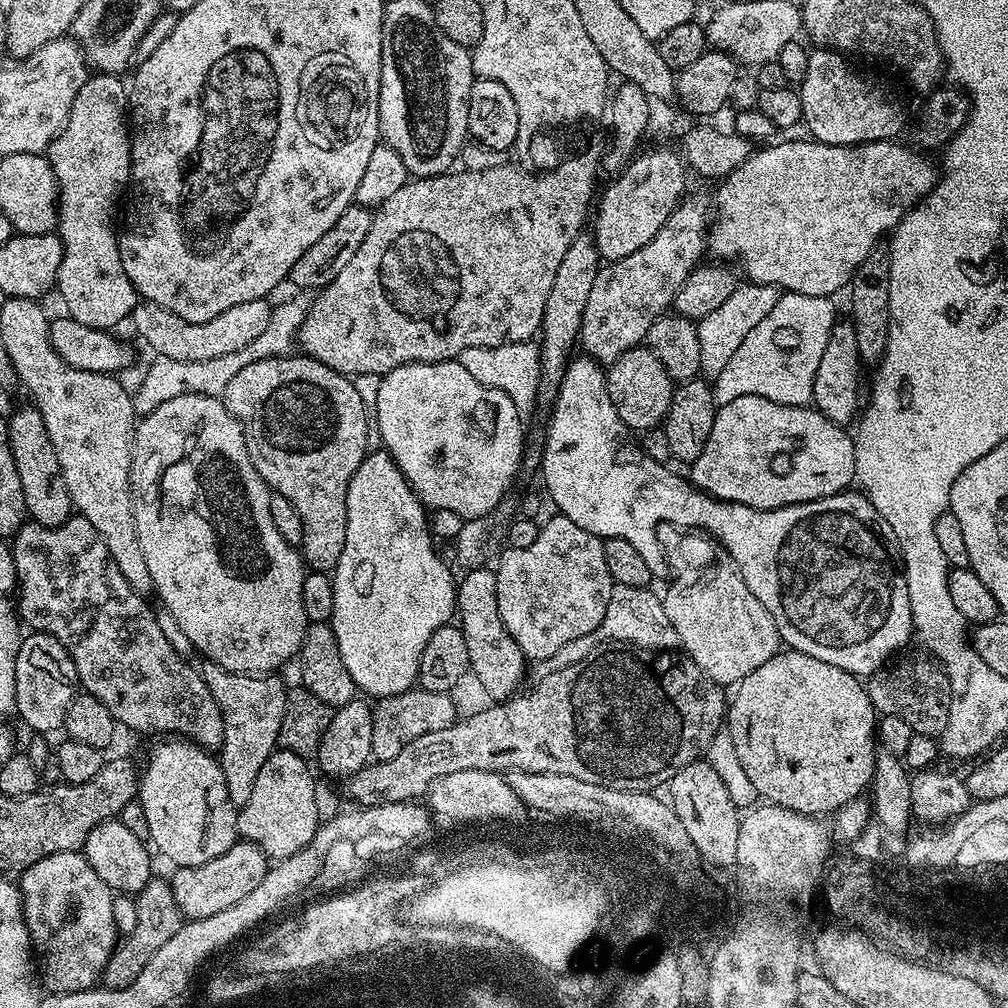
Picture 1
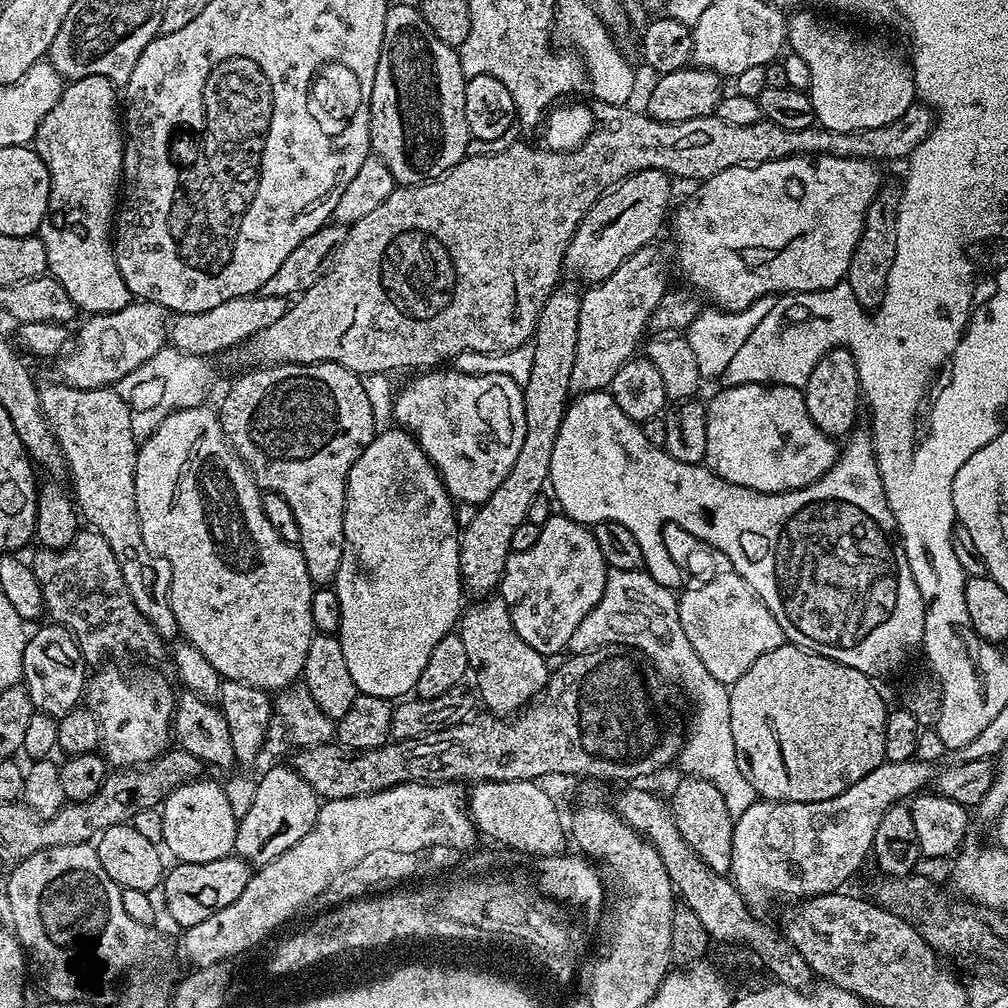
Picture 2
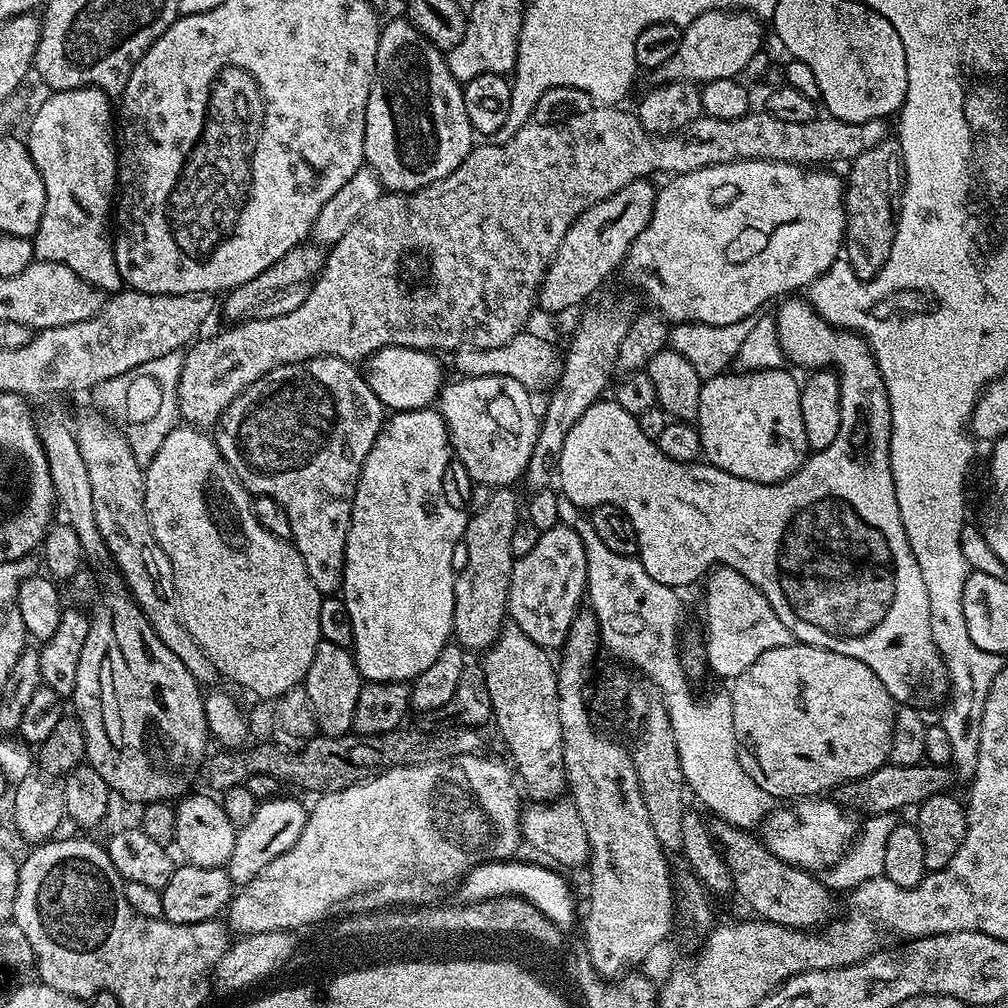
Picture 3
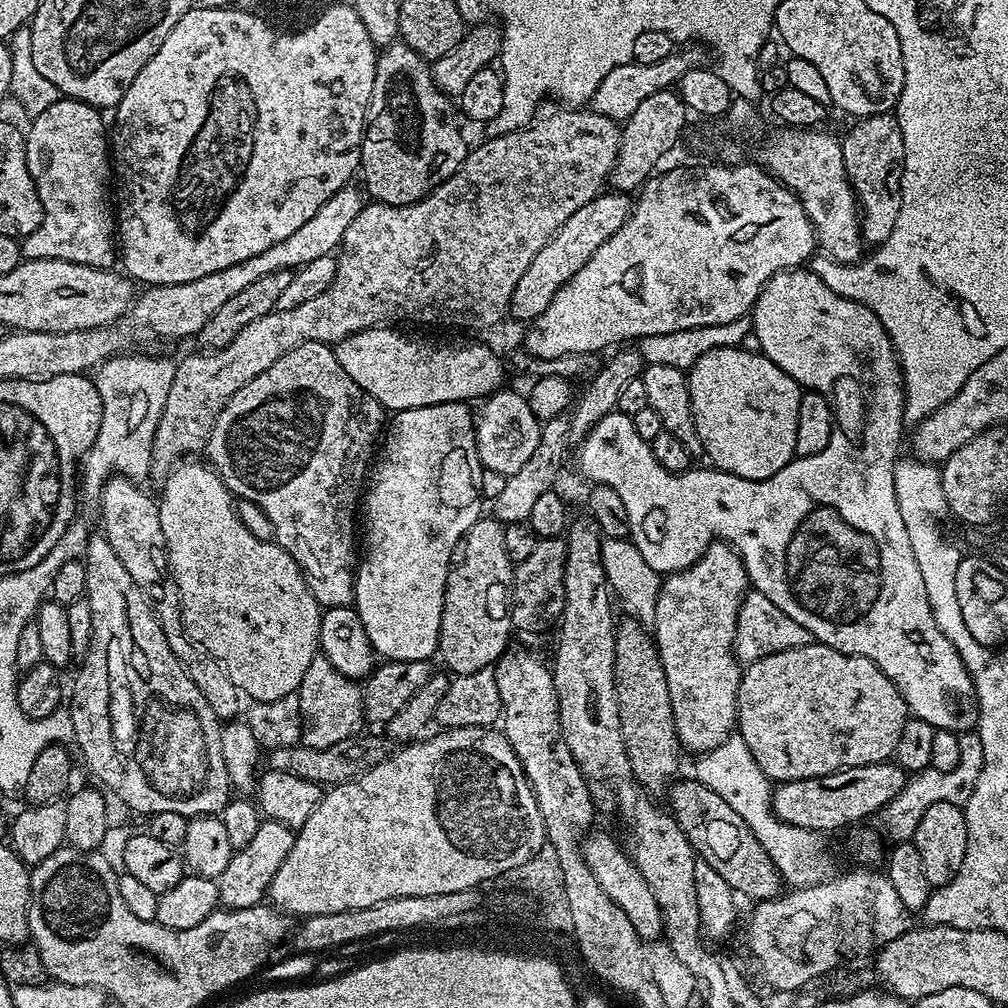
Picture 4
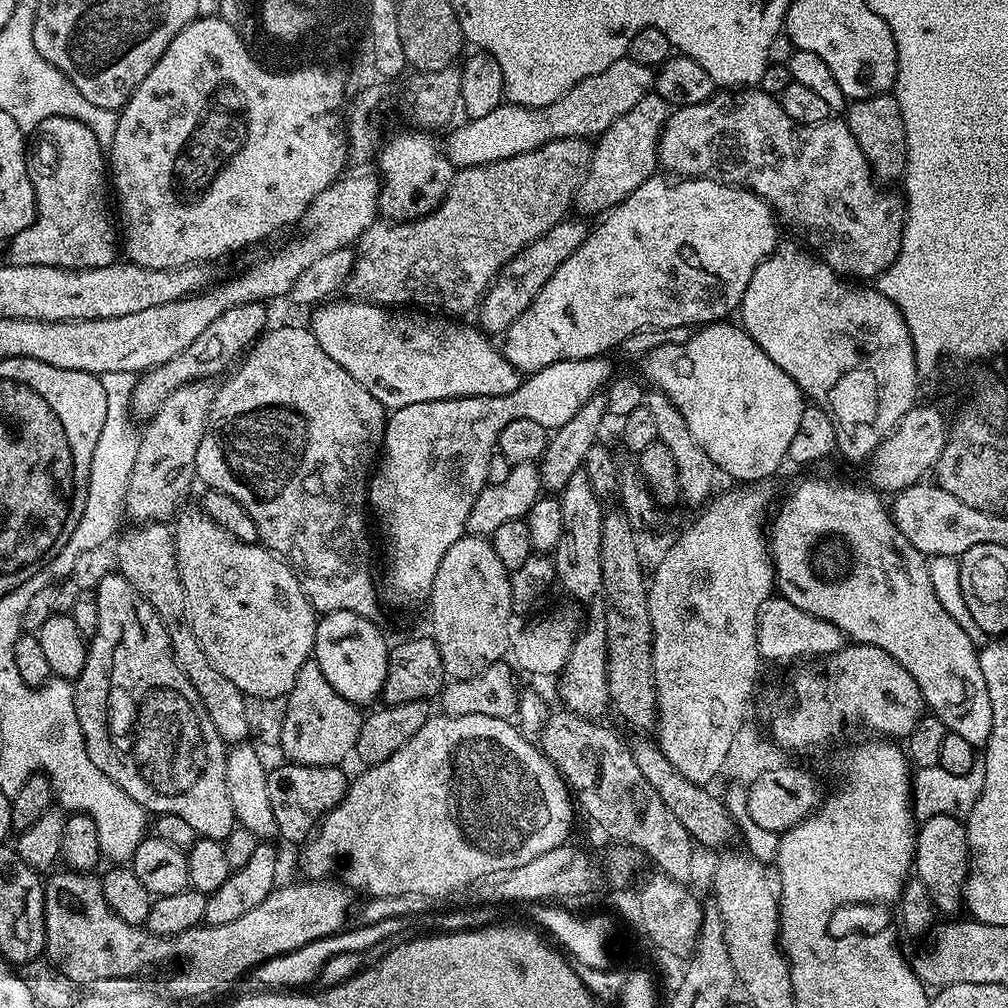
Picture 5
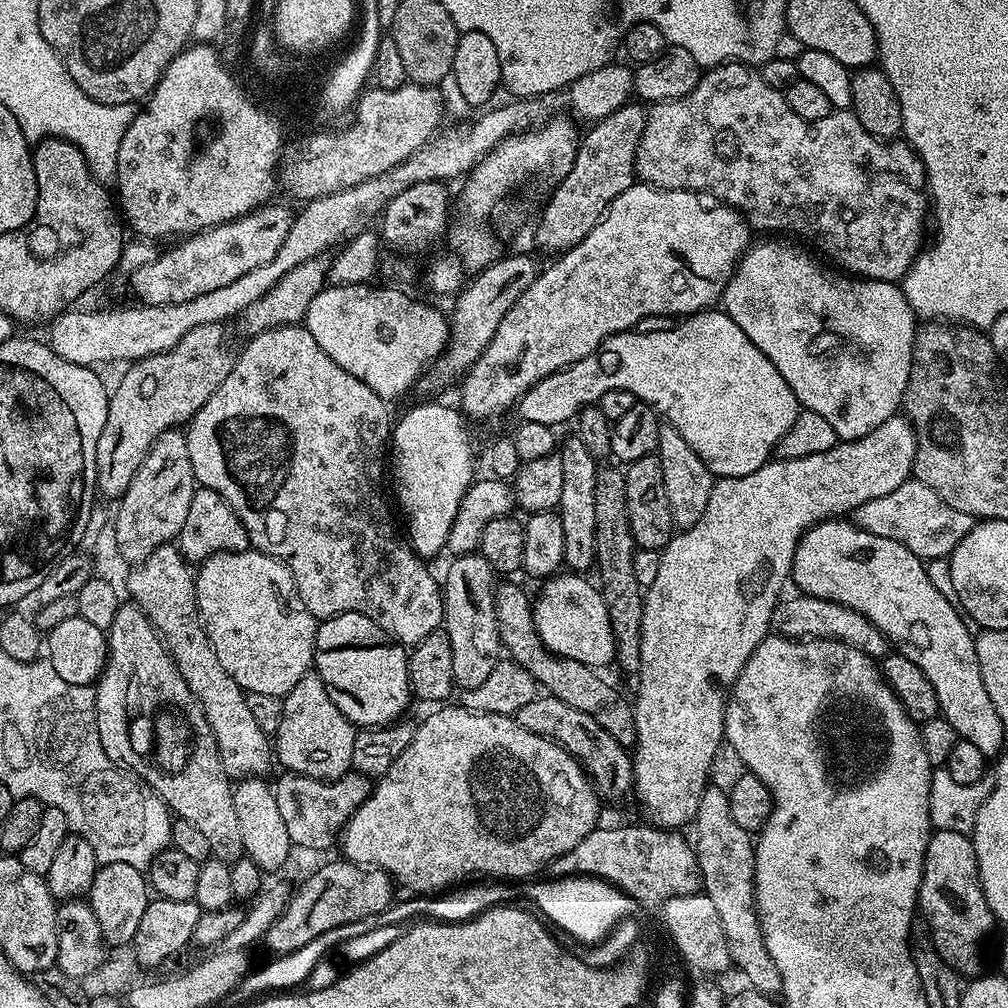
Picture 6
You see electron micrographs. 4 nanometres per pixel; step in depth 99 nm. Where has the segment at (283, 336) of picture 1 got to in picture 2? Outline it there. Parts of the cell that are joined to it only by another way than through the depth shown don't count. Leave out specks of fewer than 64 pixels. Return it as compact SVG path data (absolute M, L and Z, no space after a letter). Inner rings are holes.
M165 346L150 358L150 362L142 362L138 370L130 370L130 374L120 380L118 391L128 404L130 426L137 441L147 440L167 416L180 408L198 408L207 401L204 399L212 388L212 368L208 364L211 363L203 356L191 356Z

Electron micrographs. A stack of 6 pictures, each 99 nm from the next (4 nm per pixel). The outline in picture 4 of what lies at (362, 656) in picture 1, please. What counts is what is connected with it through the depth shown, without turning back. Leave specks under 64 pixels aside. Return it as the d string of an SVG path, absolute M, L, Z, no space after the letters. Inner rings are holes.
M457 402L454 404L439 404L438 406L422 406L414 410L402 410L391 417L386 431L382 436L382 443L378 448L378 455L370 468L370 475L366 480L366 491L362 496L362 544L368 549L363 549L362 559L356 569L356 594L354 607L362 626L366 626L366 638L370 638L372 650L377 657L384 660L415 660L431 661L437 655L439 646L439 628L442 626L443 596L444 587L447 584L450 565L453 563L452 551L457 551L458 545L468 535L470 526L481 519L480 504L480 483L484 468L480 463L480 455L476 449L476 426L474 423L474 412L467 403Z

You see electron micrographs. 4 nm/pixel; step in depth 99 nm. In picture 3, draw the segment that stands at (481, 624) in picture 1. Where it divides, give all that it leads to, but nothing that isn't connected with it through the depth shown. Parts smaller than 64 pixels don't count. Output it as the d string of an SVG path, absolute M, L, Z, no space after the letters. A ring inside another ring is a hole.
M517 624L503 625L500 636L483 653L482 671L490 690L492 720L512 755L515 775L536 802L551 802L566 792L562 722L558 718L557 665L549 649L538 646Z

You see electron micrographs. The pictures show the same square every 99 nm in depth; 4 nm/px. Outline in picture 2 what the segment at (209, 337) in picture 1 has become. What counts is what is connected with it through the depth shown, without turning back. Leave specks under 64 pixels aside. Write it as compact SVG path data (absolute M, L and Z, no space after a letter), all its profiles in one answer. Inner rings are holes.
M239 296L230 298L230 302L222 302L222 306L214 306L214 310L206 310L198 314L180 314L170 324L170 344L180 352L191 356L212 358L215 352L224 352L227 348L243 345L258 330L266 330L273 322L278 322L290 304L283 296Z

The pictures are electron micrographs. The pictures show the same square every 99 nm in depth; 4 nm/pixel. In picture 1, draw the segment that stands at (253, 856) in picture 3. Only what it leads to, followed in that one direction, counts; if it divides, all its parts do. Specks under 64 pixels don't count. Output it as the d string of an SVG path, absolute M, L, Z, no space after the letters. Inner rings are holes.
M277 750L258 770L250 799L239 805L236 830L241 841L258 846L269 861L285 860L309 847L322 821L315 805L317 781L308 773L309 761L298 754Z

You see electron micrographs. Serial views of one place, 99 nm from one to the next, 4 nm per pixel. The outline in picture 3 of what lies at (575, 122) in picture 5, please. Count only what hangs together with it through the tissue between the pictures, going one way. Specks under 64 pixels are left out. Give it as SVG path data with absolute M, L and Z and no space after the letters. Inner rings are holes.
M714 10L694 18L694 22L683 25L682 42L678 42L678 54L662 62L662 66L654 69L654 78L656 84L673 84L682 82L683 84L695 84L703 86L714 82L718 78L736 78L743 73L744 67L753 58L754 54L762 51L760 44L764 40L764 28L759 19L750 12L739 10Z

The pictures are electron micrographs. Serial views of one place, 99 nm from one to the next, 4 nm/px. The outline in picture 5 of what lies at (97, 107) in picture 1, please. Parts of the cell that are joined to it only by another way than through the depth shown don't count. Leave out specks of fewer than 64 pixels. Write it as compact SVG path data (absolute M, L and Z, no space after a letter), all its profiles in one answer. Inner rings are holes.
M55 116L54 118L46 118L37 126L35 132L30 136L30 147L27 149L28 157L28 177L34 186L34 194L36 195L36 221L30 226L26 226L26 230L22 230L17 236L11 237L10 243L7 245L11 263L14 264L53 264L56 268L71 268L79 270L82 268L105 268L111 264L117 263L118 260L118 228L114 223L114 212L108 209L108 200L110 204L110 184L106 179L106 156L102 153L102 146L98 142L98 138L94 138L94 134L90 130L90 126L86 126L77 120L71 120L65 116Z

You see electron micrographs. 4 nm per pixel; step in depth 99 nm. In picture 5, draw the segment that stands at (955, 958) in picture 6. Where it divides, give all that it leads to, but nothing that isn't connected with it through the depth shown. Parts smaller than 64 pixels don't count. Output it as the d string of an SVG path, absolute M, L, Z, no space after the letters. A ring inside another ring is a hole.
M938 814L922 821L916 829L914 876L930 890L937 913L961 911L964 880L968 877L968 829L964 820Z

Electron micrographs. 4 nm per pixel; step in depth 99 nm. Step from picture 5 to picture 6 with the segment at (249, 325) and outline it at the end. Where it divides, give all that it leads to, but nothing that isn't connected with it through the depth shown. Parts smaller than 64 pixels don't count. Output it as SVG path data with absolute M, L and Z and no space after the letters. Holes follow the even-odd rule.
M203 324L194 326L178 346L166 350L162 354L147 356L135 361L132 368L116 384L116 389L111 389L108 398L108 413L106 414L106 426L102 426L102 438L98 438L97 462L96 462L96 491L101 497L119 501L121 496L126 494L134 474L138 474L138 466L146 458L146 454L154 446L154 442L163 432L171 432L187 425L192 415L226 382L226 374L230 374L234 363L234 348L228 345L228 336L224 333L225 325Z

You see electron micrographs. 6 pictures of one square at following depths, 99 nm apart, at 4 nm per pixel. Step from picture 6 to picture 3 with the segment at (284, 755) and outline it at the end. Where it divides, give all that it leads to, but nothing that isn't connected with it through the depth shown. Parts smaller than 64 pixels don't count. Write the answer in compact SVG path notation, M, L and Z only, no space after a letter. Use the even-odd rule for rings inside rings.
M321 639L318 650L314 650L310 670L306 670L304 675L302 687L312 703L317 729L325 736L347 737L352 732L354 706L358 702L358 694L362 687L362 677L351 651L329 640Z

